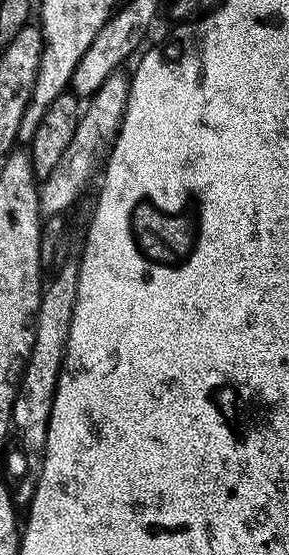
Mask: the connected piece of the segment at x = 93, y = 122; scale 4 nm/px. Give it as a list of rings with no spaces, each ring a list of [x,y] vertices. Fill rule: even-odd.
[[[117,71],[102,83],[102,87],[93,97],[87,98],[80,114],[80,122],[74,131],[74,139],[66,147],[65,153],[60,156],[58,164],[49,173],[43,174],[39,182],[38,203],[40,212],[45,218],[58,217],[67,214],[67,209],[75,203],[83,193],[84,188],[92,181],[92,172],[96,169],[96,157],[103,158],[115,142],[116,134],[120,132],[120,124],[124,122],[124,112],[128,106],[127,76]]]

